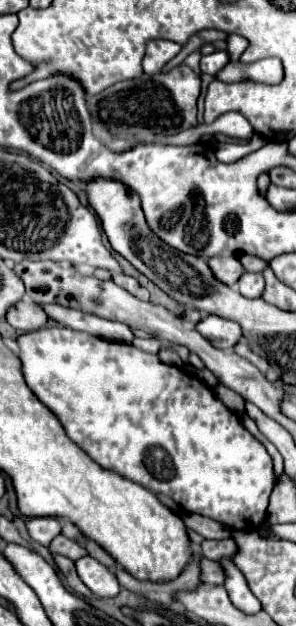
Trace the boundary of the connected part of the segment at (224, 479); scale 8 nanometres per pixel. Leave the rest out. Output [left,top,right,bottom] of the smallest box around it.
[16,327,276,529]

